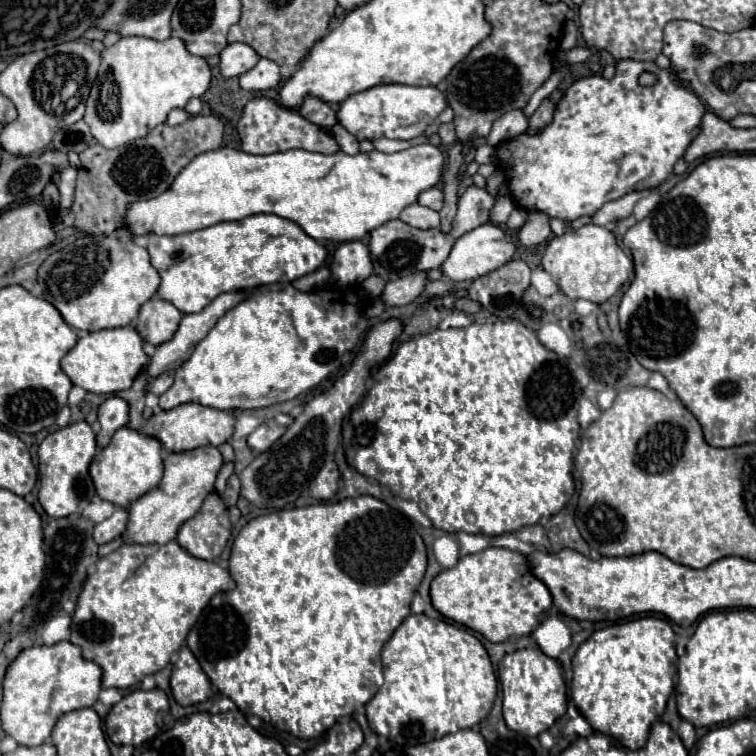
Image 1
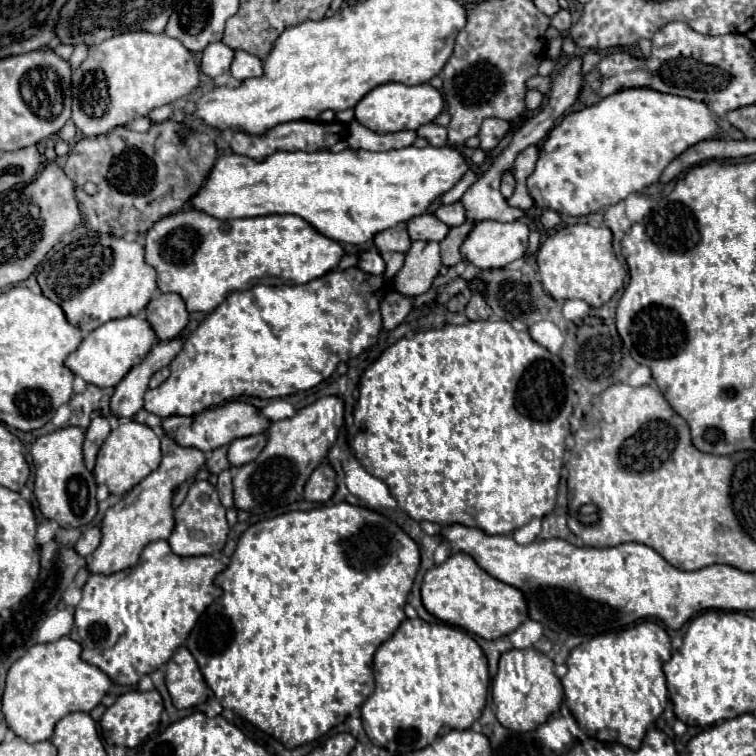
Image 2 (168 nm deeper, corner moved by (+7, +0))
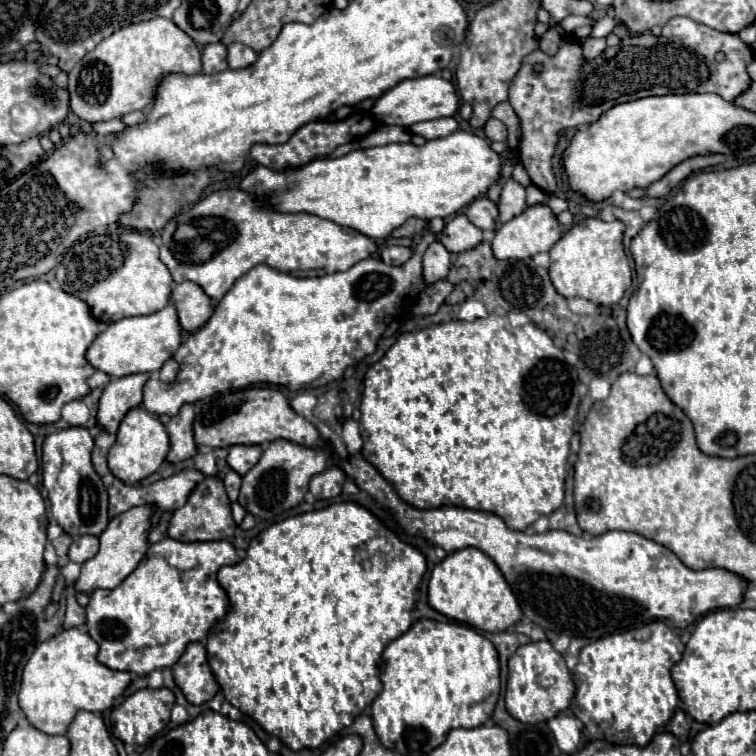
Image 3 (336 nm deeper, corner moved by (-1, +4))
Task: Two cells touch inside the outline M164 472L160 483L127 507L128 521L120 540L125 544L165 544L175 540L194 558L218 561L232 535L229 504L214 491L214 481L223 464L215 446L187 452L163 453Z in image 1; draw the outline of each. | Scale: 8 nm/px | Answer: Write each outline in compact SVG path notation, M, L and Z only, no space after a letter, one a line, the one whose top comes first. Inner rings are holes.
M202 446L187 452L163 453L164 472L160 483L127 507L128 521L120 540L125 544L165 544L175 540L178 529L198 513L206 496L214 491L214 481L223 464L215 446Z
M213 491L206 496L198 513L180 526L176 535L176 542L194 558L218 561L227 545L226 543L231 538L232 529L233 523L229 518L229 504L224 501L222 494Z

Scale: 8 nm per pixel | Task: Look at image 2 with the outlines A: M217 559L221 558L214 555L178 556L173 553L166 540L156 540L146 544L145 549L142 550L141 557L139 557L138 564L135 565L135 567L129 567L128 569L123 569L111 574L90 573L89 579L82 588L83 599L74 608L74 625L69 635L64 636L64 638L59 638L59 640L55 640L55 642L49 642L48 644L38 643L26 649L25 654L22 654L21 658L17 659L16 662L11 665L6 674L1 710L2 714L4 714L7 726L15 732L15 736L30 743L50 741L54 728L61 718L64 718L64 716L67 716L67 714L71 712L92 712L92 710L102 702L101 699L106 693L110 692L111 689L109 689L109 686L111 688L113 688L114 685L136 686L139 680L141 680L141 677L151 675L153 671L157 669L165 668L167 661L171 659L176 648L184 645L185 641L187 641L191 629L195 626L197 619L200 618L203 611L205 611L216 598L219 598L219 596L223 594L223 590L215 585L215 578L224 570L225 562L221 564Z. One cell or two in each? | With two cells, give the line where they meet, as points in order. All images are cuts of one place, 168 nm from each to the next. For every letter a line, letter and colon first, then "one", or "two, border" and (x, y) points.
A: two, border (67, 637), (73, 639), (80, 646), (80, 656), (85, 661), (96, 665), (113, 685)

